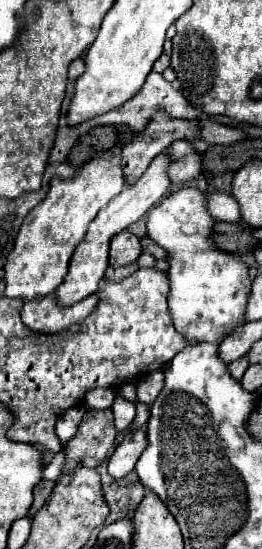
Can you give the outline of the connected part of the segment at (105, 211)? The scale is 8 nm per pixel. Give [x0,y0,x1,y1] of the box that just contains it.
[56,152,170,306]

